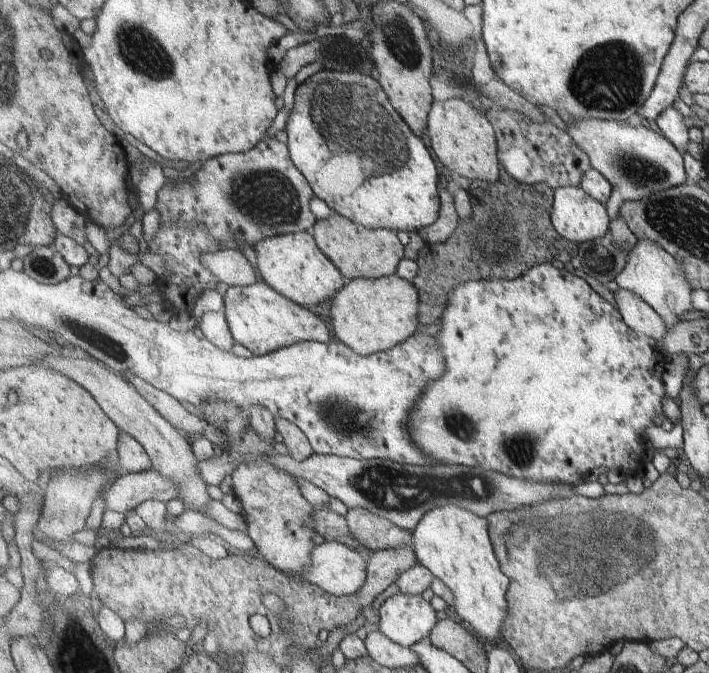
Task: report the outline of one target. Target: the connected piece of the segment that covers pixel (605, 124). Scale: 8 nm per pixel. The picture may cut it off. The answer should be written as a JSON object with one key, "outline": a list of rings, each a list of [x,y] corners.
{"outline":[[[575,119],[567,132],[590,158],[592,168],[605,175],[611,183],[611,196],[605,205],[609,219],[617,218],[618,209],[626,202],[640,201],[653,193],[689,182],[683,154],[660,131],[635,121],[611,119]]]}

